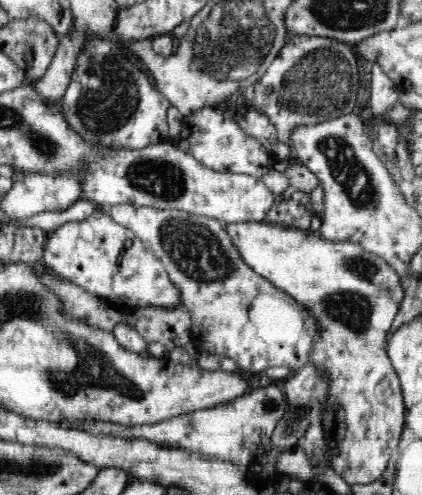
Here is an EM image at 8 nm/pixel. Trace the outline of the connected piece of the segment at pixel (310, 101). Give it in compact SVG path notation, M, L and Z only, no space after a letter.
M292 34L289 42L283 45L282 50L279 50L279 57L275 58L271 66L267 68L266 74L263 74L262 78L251 84L245 90L244 95L252 108L265 113L269 117L271 123L276 127L279 141L289 145L289 149L293 151L290 138L295 127L327 122L353 112L360 88L356 58L350 44L323 36Z

